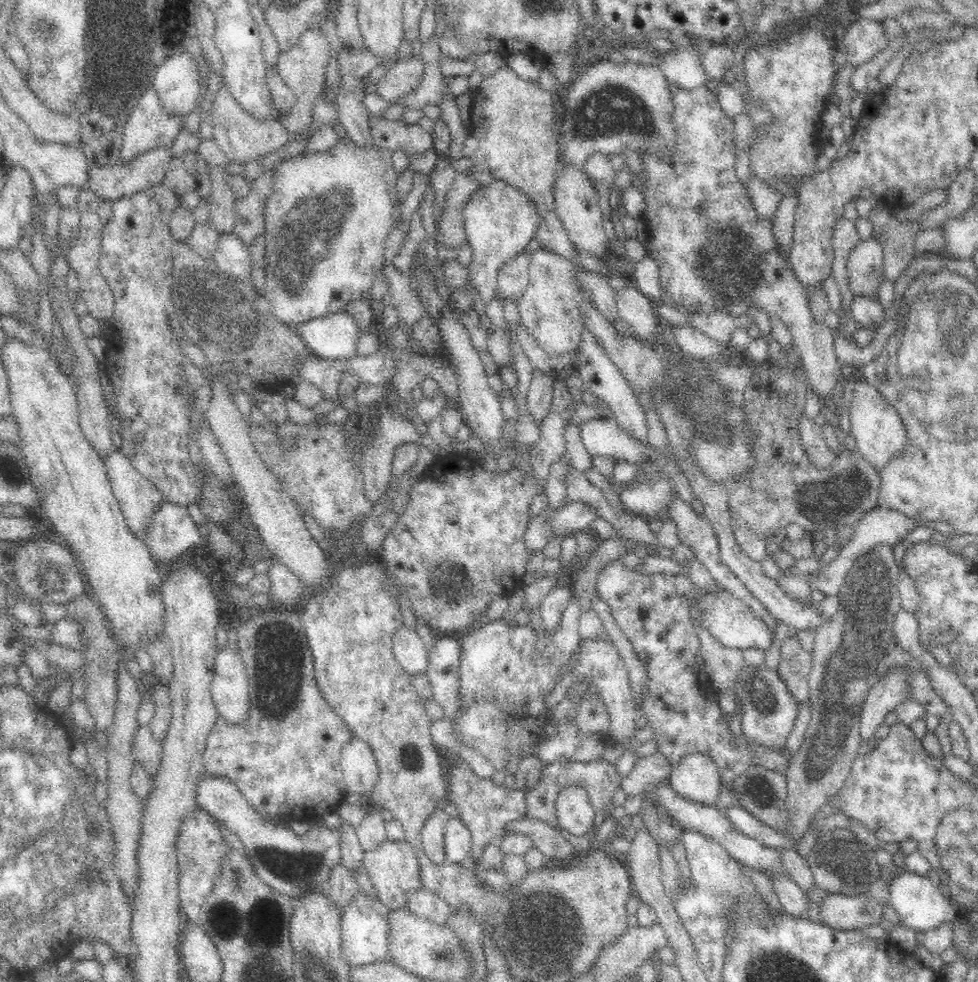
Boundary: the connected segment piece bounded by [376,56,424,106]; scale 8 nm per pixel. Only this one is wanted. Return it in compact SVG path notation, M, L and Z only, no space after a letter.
M416 56L408 60L400 60L390 72L377 82L377 94L390 104L398 104L403 98L416 90L420 84L424 71L423 60L416 60Z

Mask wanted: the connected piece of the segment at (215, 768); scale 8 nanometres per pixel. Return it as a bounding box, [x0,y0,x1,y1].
[202,608,350,824]

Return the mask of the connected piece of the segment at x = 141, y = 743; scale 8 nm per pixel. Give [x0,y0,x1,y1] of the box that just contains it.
[133,724,163,810]

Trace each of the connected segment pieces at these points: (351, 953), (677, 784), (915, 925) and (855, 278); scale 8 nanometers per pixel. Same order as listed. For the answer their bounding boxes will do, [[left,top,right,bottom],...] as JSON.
[[341,891,389,966],[669,752,721,805],[889,871,961,935],[846,238,884,296]]

